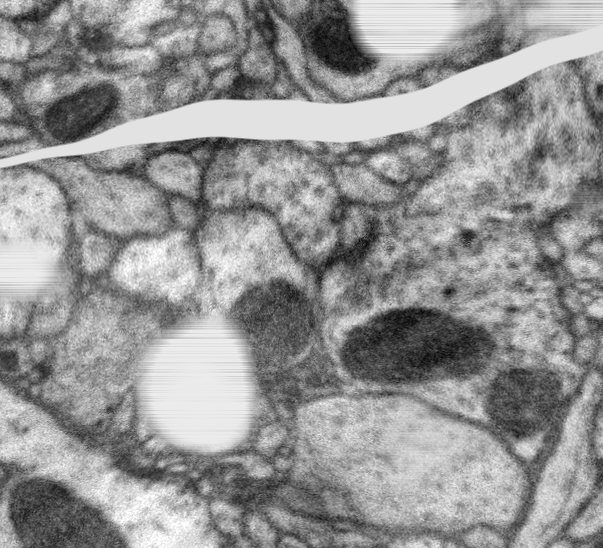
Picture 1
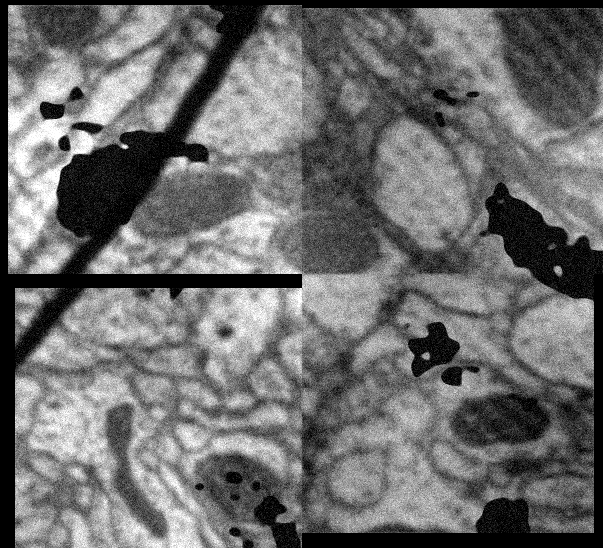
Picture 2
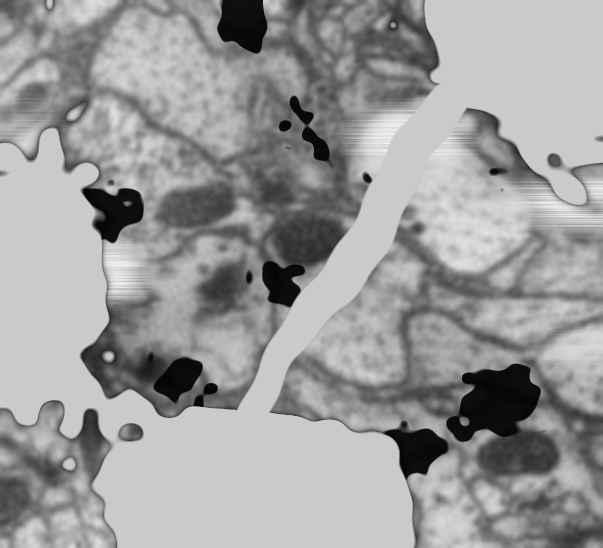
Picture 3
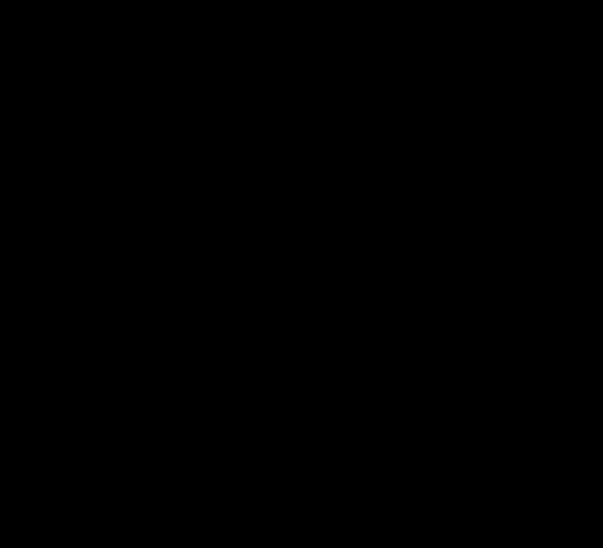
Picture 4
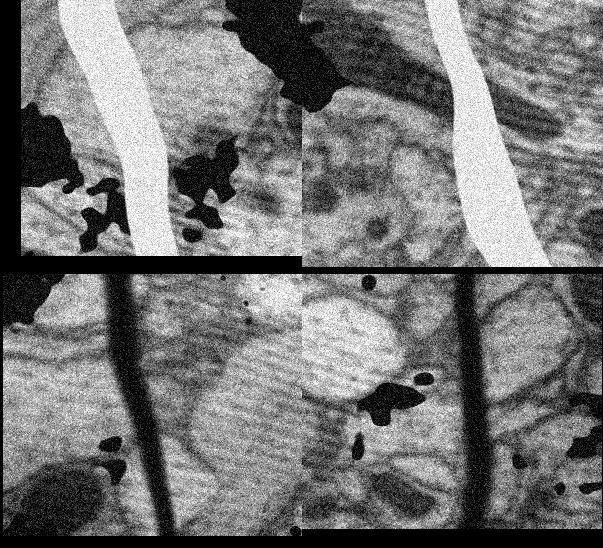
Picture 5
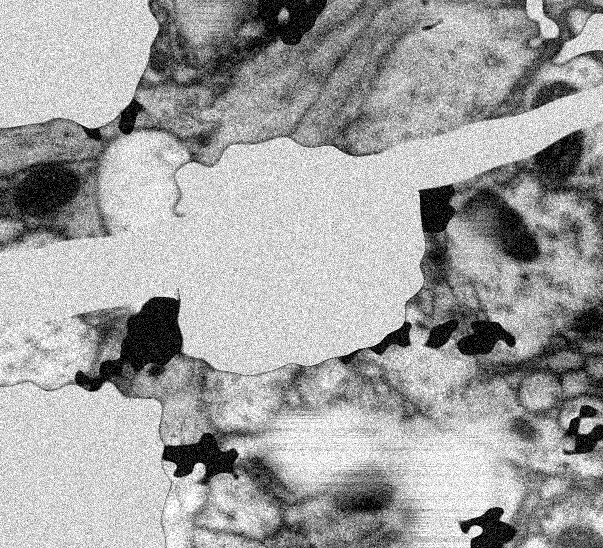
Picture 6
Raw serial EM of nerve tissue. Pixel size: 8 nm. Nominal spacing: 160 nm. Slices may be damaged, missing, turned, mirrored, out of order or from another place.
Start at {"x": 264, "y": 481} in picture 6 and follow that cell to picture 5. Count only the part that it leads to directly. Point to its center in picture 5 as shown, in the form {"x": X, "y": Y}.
{"x": 551, "y": 442}

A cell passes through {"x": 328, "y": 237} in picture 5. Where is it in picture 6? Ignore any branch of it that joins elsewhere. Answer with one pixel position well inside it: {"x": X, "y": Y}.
{"x": 374, "y": 493}

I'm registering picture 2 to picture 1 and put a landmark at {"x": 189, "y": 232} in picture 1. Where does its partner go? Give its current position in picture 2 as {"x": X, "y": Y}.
{"x": 399, "y": 302}

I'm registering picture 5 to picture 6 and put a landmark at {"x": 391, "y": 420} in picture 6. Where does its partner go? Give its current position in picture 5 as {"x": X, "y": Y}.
{"x": 343, "y": 126}

